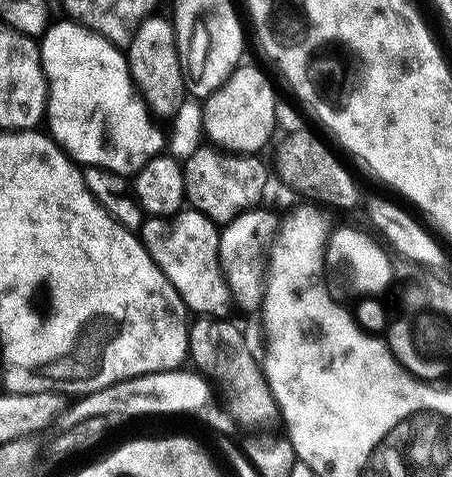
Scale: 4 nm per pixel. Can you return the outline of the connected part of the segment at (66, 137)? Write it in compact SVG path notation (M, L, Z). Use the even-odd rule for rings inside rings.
M53 20L38 41L44 78L48 84L47 132L52 140L81 166L97 165L100 169L134 175L139 169L146 167L150 159L165 152L165 130L156 126L157 118L136 91L136 85L128 70L125 50L121 46L112 45L105 37L90 31L84 25L79 25L77 21L63 20Z

